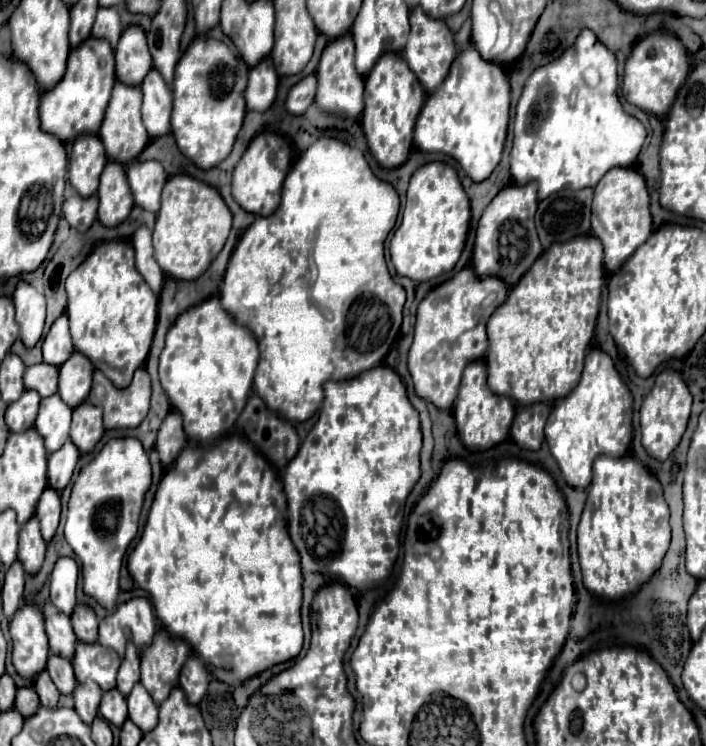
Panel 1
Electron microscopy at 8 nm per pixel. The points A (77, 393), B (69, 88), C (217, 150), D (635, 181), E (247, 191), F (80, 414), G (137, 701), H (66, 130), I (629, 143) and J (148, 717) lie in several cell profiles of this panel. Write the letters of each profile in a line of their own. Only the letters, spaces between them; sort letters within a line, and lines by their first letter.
A
B H
C
D
E
F
G J
I

